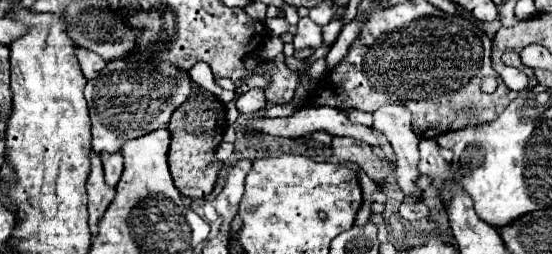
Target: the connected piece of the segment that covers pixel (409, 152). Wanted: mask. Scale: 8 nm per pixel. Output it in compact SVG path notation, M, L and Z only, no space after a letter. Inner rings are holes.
M392 105L386 111L376 111L374 115L374 129L382 131L394 153L396 153L396 179L400 189L406 197L416 197L422 201L422 189L416 187L416 179L420 177L418 171L418 143L420 137L410 127L410 111L402 105Z

